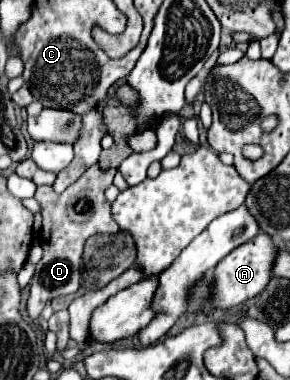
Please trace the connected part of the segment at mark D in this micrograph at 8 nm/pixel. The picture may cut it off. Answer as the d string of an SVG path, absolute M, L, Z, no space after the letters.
M93 164L77 182L73 182L61 194L57 194L51 186L37 186L35 200L43 206L43 258L35 266L35 276L31 280L27 298L27 314L31 320L35 320L45 304L55 296L77 292L77 288L81 286L81 254L85 240L93 234L119 232L115 220L111 220L111 204L105 198L105 188L113 182L113 176L115 170L101 170L99 164Z

